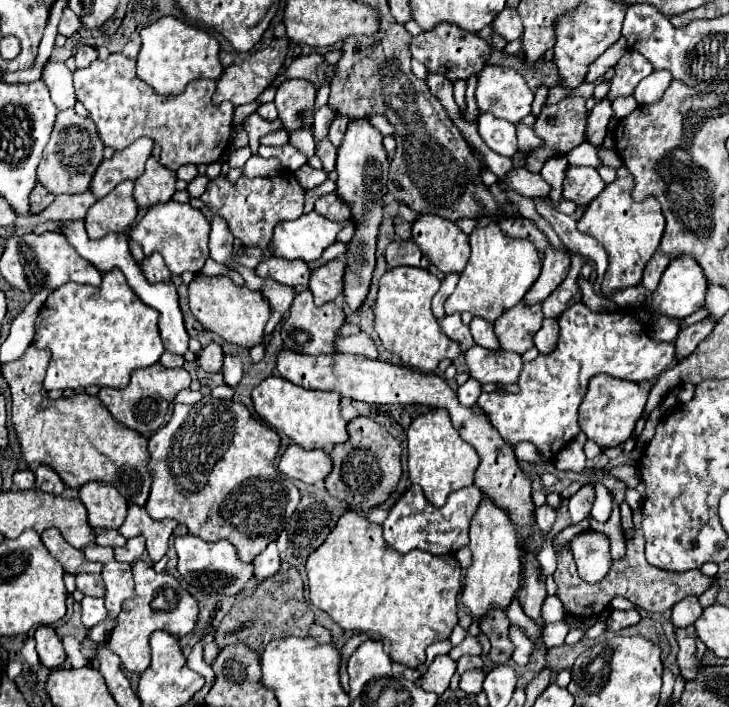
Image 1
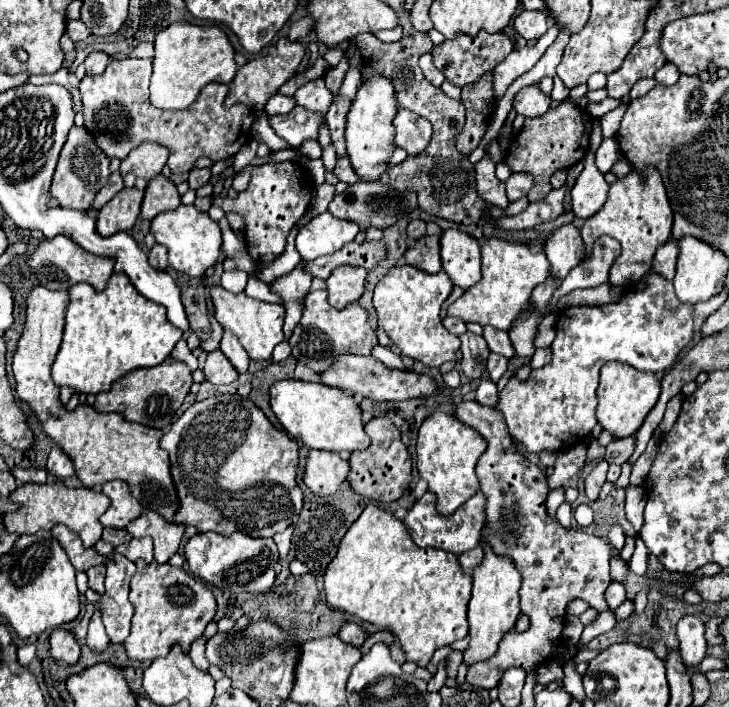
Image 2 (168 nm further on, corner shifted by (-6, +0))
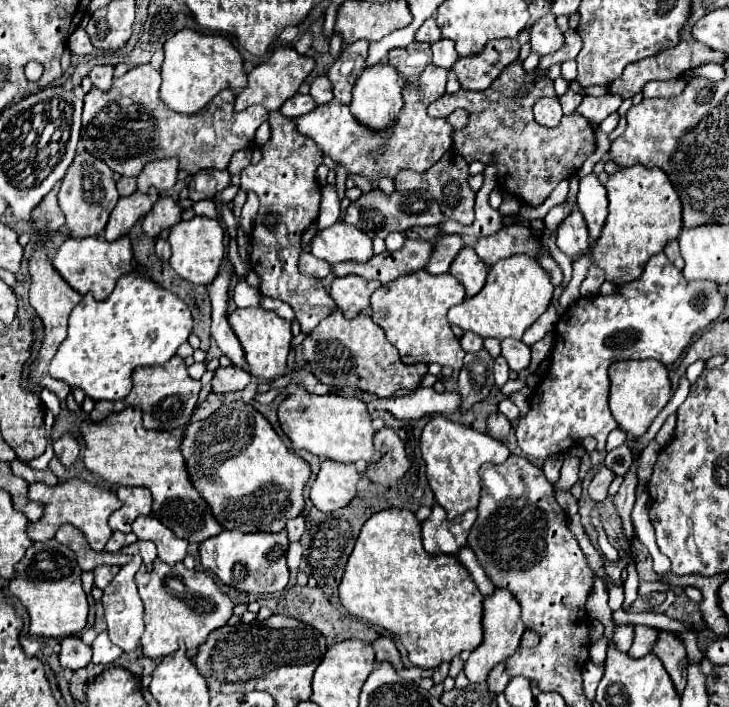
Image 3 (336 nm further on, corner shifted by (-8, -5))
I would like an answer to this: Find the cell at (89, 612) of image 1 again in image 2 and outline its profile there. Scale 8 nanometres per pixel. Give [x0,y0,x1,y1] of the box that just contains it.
[87,610,109,652]

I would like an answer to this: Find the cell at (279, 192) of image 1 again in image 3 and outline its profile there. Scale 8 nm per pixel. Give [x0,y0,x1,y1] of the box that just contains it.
[241,111,337,333]

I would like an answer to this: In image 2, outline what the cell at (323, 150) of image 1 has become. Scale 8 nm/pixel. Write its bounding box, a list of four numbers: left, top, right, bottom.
[333,156,359,184]

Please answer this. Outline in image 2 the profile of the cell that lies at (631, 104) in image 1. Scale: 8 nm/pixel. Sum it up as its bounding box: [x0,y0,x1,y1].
[629,78,657,100]

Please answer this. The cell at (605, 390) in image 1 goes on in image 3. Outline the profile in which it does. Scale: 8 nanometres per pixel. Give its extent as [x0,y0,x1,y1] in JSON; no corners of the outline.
[609,359,671,437]

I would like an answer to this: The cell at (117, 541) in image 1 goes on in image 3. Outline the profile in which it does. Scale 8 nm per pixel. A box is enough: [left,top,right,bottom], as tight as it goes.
[105,531,125,553]

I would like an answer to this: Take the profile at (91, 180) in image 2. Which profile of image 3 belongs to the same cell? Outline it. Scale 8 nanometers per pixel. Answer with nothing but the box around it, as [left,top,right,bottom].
[59,153,119,239]

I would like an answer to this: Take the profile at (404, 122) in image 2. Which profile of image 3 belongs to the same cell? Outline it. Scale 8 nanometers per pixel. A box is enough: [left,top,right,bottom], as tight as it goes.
[297,65,453,181]

